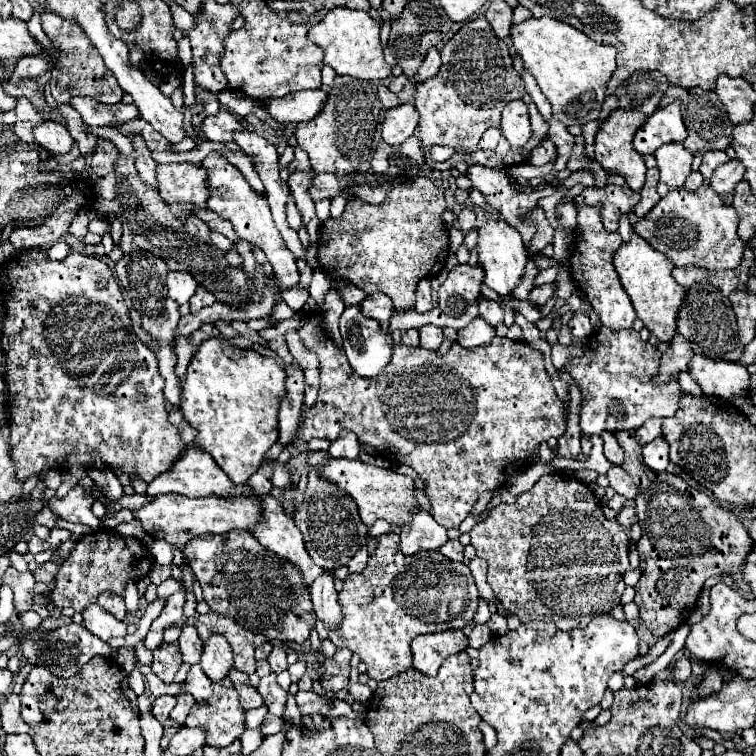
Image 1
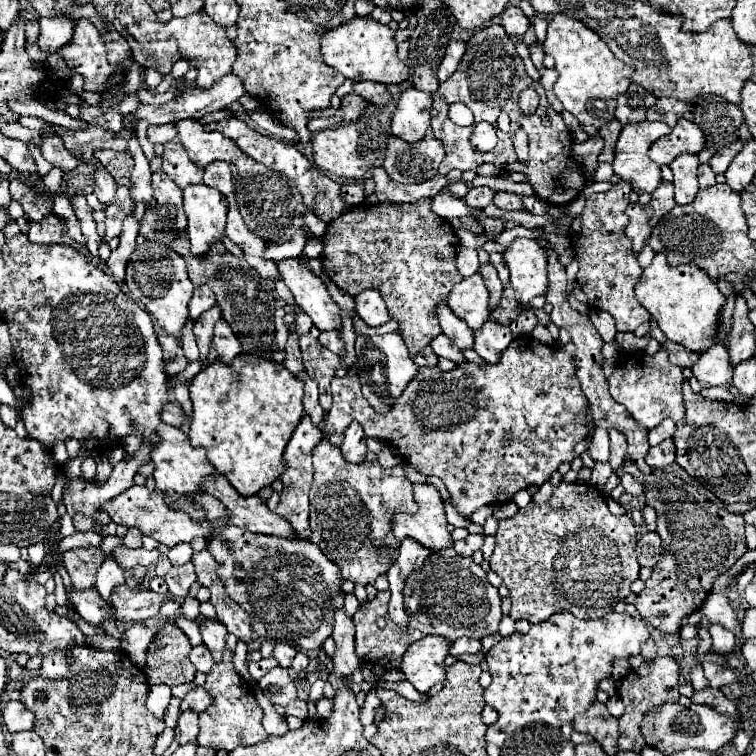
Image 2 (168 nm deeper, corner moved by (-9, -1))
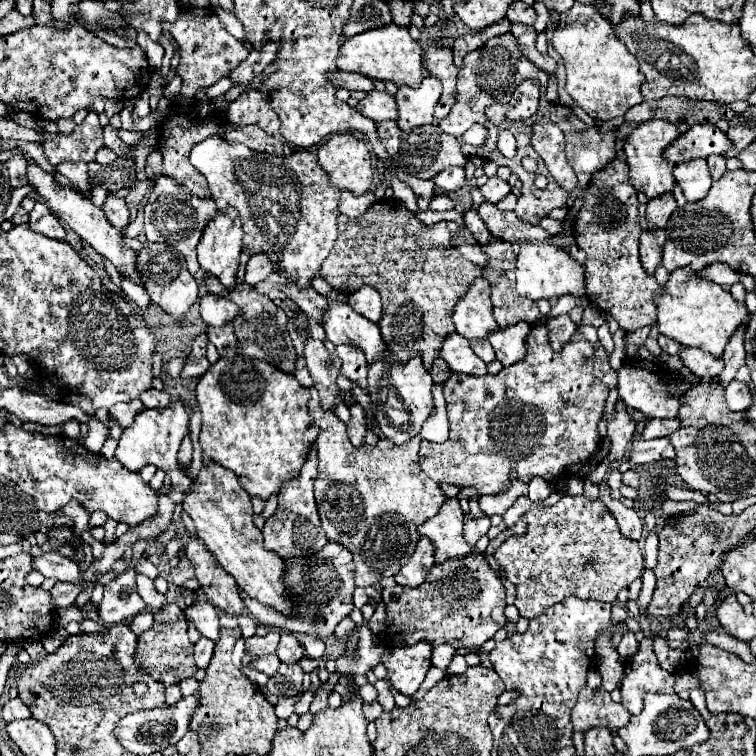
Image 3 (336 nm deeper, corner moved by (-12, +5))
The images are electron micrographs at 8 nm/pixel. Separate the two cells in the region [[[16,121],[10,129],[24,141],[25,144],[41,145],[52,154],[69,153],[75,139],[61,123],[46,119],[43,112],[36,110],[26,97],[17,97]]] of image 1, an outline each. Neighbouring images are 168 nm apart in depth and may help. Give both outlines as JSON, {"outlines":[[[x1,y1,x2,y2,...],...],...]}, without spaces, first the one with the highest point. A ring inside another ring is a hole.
{"outlines":[[[23,96,16,98,14,111,16,112,16,121,13,125,10,125,10,129,14,131,25,144,35,145,33,128,46,119,45,116,43,116,43,112,36,110,30,100]],[[45,119,33,128,35,145,41,145,43,149,52,154,69,153,75,139,61,123]]]}

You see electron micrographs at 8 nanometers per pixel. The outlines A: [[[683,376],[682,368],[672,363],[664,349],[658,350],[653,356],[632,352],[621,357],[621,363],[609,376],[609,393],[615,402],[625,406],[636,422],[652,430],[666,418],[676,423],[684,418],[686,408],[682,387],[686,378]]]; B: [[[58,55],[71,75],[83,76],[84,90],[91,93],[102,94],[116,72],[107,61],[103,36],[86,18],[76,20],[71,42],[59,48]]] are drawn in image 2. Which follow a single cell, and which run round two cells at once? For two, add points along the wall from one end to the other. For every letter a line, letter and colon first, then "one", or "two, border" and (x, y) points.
A: one
B: one

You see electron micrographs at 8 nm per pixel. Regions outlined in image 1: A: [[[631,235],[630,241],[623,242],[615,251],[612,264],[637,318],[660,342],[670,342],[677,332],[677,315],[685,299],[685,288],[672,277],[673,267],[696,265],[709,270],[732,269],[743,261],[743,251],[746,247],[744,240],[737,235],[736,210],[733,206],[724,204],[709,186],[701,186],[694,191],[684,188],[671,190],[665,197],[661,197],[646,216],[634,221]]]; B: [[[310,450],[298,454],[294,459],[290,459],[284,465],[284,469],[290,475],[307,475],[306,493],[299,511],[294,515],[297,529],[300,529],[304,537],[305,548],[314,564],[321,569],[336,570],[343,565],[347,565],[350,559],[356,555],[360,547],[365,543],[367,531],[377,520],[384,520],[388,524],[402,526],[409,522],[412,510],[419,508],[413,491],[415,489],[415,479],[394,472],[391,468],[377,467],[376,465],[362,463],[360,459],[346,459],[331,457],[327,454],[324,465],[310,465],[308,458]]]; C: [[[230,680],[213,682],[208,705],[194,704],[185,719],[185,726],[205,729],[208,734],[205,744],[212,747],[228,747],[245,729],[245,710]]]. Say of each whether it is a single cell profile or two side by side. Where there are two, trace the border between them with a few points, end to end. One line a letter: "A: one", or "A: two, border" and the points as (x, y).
A: two, border (633, 231), (635, 230), (653, 248), (661, 252), (674, 266)
B: two, border (308, 474), (313, 469), (322, 478), (338, 486), (355, 504), (359, 518), (369, 527)
C: one

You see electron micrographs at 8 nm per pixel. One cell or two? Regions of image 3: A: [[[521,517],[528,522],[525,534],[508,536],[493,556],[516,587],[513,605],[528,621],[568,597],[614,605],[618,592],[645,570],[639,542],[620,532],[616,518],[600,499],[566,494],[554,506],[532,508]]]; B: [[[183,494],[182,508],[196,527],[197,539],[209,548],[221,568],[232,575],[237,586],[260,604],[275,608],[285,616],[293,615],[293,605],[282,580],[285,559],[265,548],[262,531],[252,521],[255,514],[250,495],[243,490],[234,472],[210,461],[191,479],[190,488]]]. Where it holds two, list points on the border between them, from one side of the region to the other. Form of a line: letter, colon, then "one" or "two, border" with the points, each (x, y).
A: one
B: one

